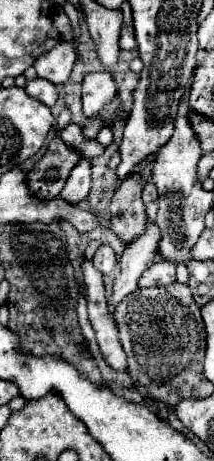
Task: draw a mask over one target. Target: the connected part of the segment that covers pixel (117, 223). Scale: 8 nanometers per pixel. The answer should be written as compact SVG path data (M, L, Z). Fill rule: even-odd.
M139 174L125 178L111 200L111 230L127 246L145 232L147 214L141 200L143 182Z

